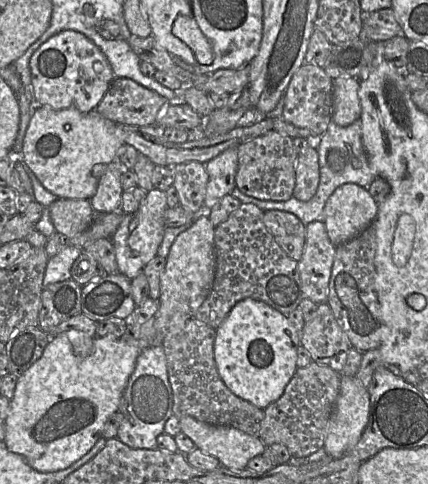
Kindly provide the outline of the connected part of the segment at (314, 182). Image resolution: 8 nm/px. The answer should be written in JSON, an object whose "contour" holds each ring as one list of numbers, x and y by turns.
{"contour":[[313,147,298,154,295,165,295,185,293,196,300,201,310,200,319,184,319,157]]}

